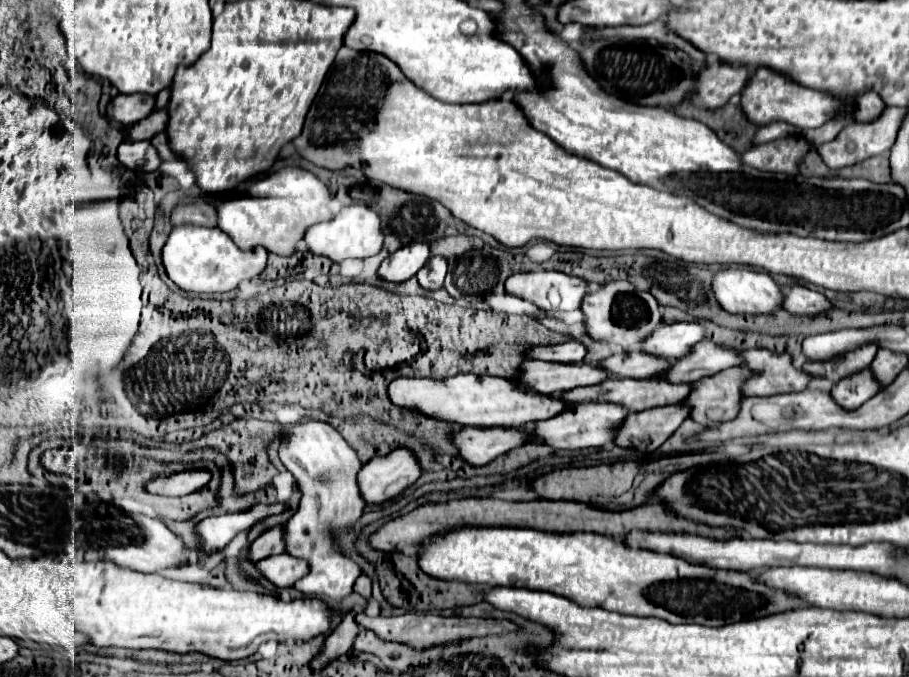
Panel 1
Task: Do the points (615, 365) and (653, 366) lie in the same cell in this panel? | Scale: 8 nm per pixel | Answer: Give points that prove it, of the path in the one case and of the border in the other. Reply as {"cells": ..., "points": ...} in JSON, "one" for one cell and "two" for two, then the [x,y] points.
{"cells":"one","points":[[648,369]]}

